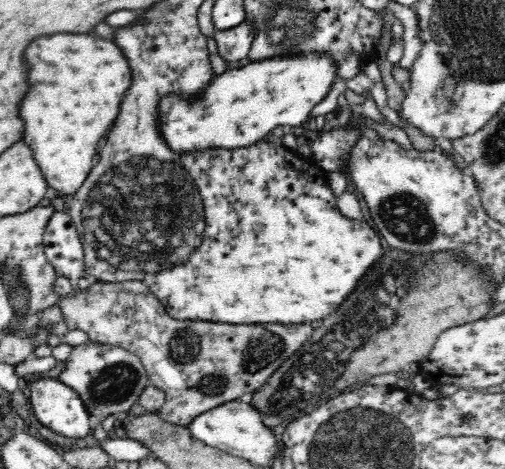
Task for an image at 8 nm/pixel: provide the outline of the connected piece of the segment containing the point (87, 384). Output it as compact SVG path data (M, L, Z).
M90 340L85 345L74 346L64 363L56 380L78 393L84 408L96 421L104 416L132 409L148 384L148 376L140 358L118 346Z

